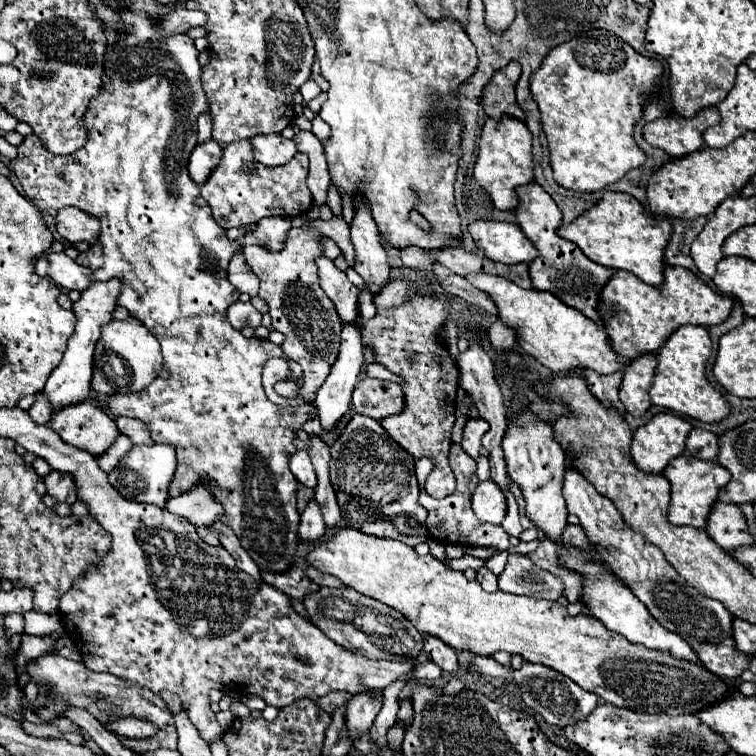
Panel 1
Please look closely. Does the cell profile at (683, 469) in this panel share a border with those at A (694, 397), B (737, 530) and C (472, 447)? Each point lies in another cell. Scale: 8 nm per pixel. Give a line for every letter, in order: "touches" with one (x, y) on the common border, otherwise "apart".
A: apart
B: touches (708, 514)
C: apart

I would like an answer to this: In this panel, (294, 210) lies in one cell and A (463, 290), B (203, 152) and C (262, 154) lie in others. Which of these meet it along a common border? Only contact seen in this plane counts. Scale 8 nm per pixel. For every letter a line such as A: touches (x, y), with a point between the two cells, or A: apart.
A: apart
B: touches (215, 167)
C: touches (263, 163)

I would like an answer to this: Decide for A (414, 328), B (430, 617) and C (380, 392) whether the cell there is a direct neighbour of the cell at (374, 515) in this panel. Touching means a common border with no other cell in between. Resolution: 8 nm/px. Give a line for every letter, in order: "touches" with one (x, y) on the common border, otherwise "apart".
A: touches (396, 441)
B: touches (376, 536)
C: touches (368, 416)

